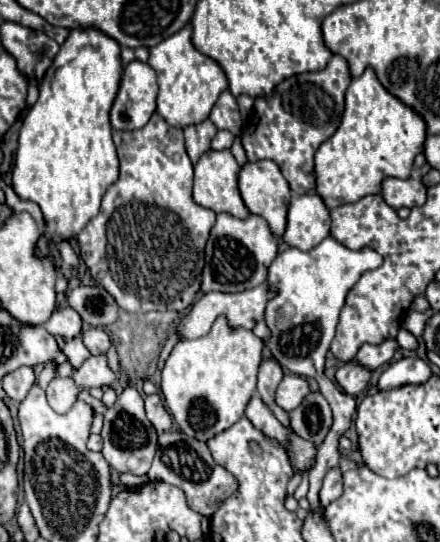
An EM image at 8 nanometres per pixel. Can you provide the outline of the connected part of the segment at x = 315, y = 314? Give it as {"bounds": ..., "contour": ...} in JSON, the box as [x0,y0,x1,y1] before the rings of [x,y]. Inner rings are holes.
{"bounds":[264,236,382,510],"contour":[[[328,236],[312,250],[298,250],[298,248],[286,248],[276,256],[272,266],[268,268],[268,284],[278,290],[278,296],[268,302],[266,306],[266,324],[272,330],[272,336],[264,340],[270,356],[274,356],[282,368],[298,374],[298,376],[312,376],[320,384],[322,392],[330,396],[330,404],[334,414],[334,424],[326,436],[326,440],[318,448],[318,460],[316,466],[308,472],[310,476],[310,490],[308,490],[308,502],[312,510],[318,510],[318,492],[322,486],[322,478],[328,470],[338,466],[340,450],[338,440],[340,436],[350,428],[352,414],[356,412],[356,400],[350,394],[344,394],[340,388],[336,388],[324,374],[324,358],[330,348],[330,342],[336,334],[336,324],[340,310],[346,300],[346,292],[358,282],[362,272],[374,270],[382,264],[382,256],[374,252],[372,248],[362,250],[350,250],[344,244],[340,244],[336,238]]]}

